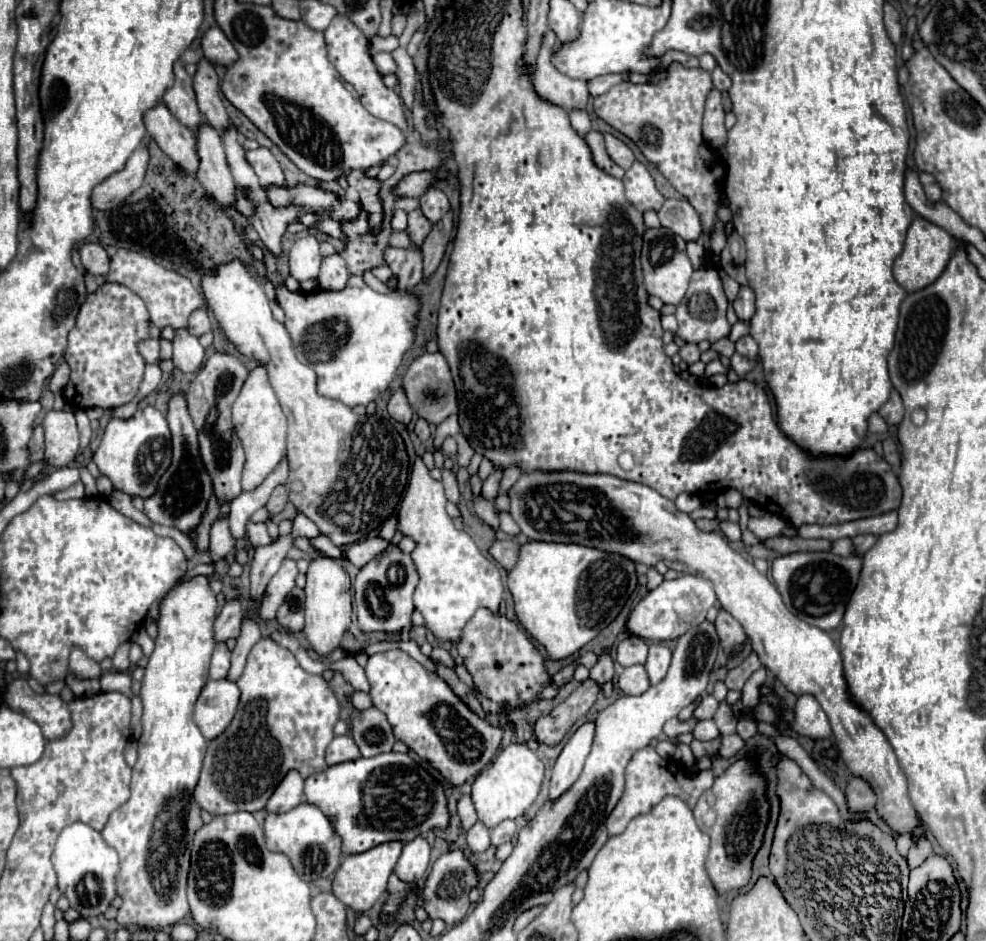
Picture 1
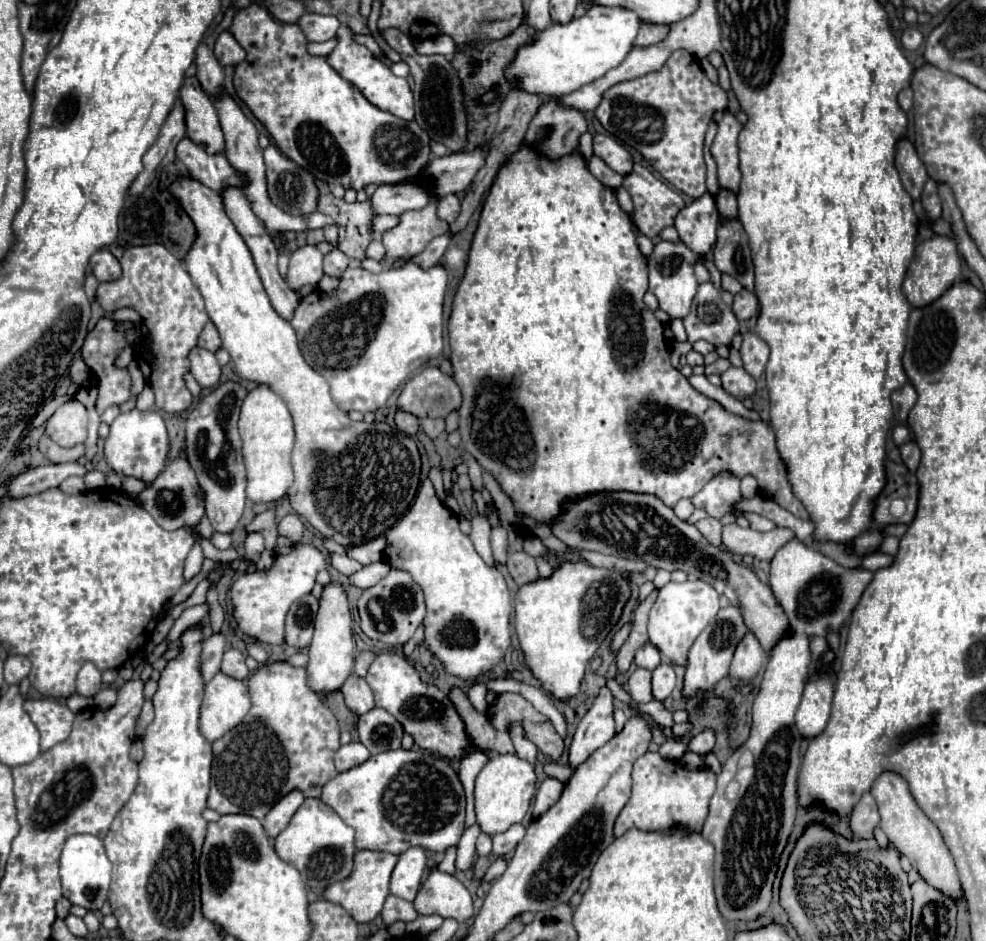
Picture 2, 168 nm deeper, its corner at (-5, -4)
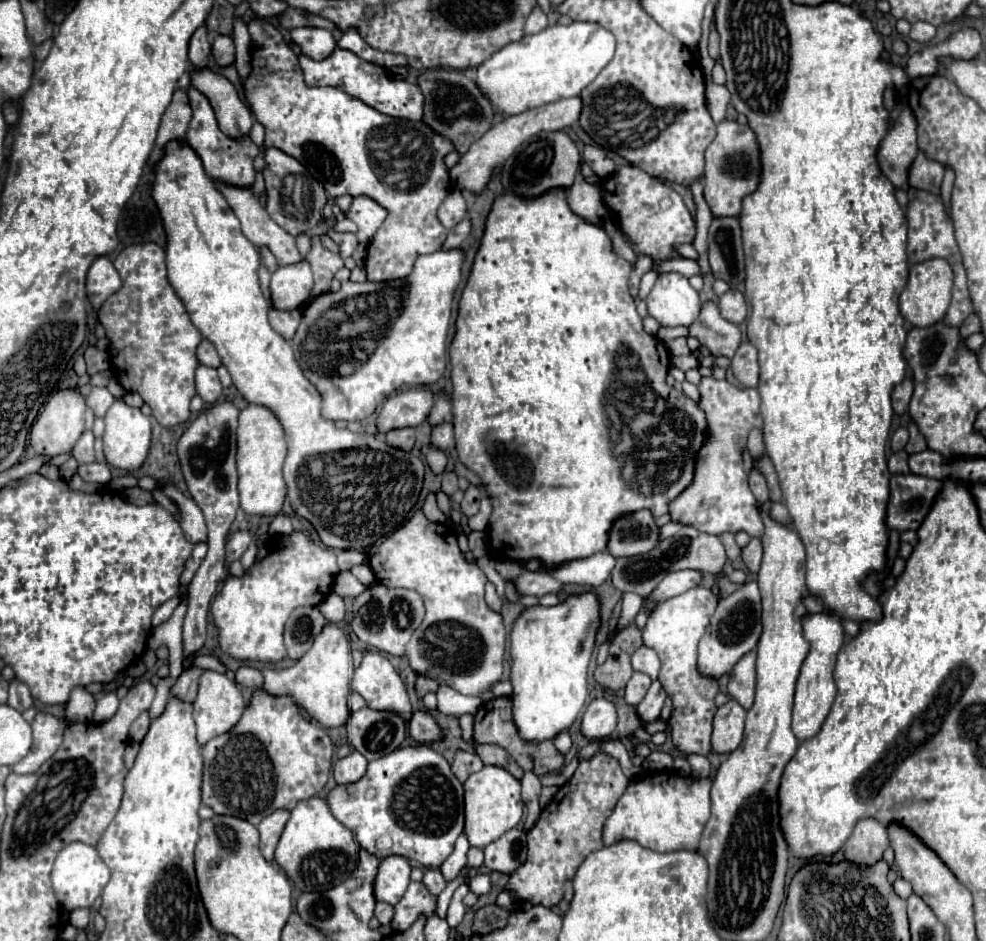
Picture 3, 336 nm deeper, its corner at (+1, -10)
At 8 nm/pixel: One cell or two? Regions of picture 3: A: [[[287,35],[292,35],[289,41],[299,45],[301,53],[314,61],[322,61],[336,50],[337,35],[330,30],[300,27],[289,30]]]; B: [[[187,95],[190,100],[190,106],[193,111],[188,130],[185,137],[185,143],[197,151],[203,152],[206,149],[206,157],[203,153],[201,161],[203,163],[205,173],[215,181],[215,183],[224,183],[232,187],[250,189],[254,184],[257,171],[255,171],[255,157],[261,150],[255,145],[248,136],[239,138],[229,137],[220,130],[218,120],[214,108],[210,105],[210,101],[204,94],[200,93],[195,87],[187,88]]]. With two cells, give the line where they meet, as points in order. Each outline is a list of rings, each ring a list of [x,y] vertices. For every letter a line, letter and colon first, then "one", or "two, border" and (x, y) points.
A: one
B: one

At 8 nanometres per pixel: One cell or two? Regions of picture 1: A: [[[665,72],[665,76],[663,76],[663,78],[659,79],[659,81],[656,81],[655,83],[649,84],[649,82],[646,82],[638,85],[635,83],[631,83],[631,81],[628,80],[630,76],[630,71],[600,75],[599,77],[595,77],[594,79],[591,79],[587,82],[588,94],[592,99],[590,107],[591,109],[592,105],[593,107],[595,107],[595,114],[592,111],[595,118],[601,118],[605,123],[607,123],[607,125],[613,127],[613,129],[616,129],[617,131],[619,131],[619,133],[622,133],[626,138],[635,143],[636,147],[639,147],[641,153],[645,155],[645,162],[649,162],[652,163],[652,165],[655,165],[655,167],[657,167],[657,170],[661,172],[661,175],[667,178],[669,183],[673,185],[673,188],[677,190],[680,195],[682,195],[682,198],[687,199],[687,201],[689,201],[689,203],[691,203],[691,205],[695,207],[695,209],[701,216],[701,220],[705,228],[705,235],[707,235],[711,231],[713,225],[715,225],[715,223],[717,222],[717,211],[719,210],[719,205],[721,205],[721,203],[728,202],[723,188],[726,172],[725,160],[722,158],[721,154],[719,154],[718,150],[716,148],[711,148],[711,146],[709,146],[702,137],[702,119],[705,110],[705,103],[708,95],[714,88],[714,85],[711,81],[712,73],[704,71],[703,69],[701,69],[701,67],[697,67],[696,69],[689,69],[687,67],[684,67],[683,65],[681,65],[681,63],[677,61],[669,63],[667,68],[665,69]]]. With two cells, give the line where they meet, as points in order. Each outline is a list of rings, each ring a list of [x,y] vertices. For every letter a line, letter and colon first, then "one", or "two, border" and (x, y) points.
A: two, border (627, 80), (614, 84), (592, 100)

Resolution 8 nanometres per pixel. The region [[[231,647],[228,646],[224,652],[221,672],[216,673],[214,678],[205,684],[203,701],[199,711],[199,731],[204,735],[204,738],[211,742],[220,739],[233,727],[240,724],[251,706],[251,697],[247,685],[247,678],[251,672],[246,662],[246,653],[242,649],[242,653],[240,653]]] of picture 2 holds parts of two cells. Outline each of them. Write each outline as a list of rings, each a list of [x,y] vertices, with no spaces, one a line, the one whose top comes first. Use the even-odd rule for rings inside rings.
[[[228,646],[224,652],[221,662],[221,672],[234,679],[247,680],[251,672],[246,662],[246,653],[244,653],[242,649],[242,653],[240,653],[240,651],[231,649],[231,647],[232,646]]]
[[[218,672],[205,684],[199,711],[199,731],[208,741],[226,735],[240,724],[251,706],[247,680],[239,680]]]

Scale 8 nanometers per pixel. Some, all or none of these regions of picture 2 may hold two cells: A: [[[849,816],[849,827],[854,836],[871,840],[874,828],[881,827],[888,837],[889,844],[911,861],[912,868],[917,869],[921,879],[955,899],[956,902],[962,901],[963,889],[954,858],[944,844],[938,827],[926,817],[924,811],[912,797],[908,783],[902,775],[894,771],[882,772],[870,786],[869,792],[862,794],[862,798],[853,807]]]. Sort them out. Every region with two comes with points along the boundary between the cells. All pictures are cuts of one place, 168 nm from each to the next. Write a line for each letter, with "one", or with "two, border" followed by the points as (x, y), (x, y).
A: two, border (870, 792), (877, 806), (879, 825)

